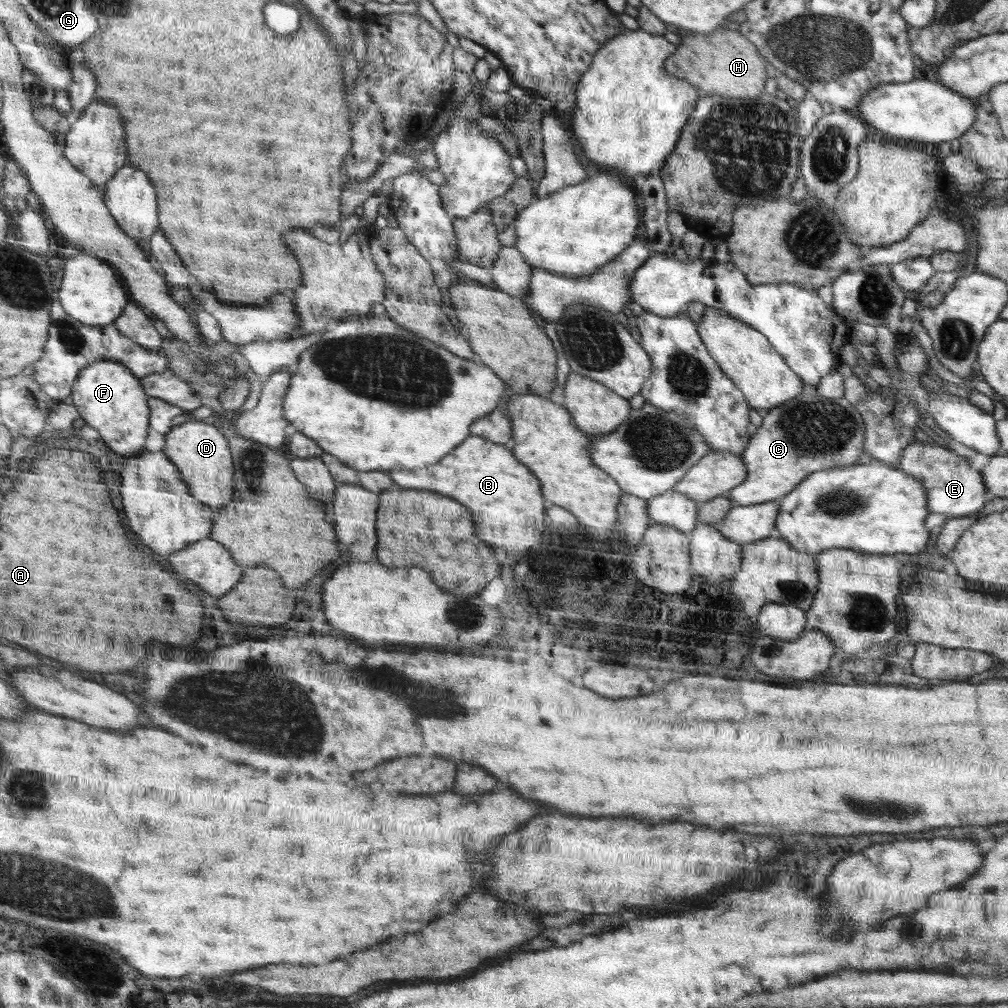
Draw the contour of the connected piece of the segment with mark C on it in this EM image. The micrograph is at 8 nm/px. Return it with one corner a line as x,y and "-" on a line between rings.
808,389
792,401
775,406
763,415
762,425
751,437
750,444
741,452
748,467
748,477
736,489
728,492
726,497
740,506
785,497
813,473
863,463
866,460
865,440
865,421
854,405
844,397
840,400
828,399

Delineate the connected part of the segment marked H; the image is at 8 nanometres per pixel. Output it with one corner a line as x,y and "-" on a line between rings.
729,29
713,30
708,34
688,34
684,36
684,40
678,44
678,52
672,54
665,62
665,69
678,78
686,78
686,82
694,82
694,86
698,86
700,90
704,90
704,94
720,94
720,96
732,96
736,98
756,98
764,92
764,84
766,84
766,64
762,62
762,54
756,52
754,43
750,42
745,35
738,31

